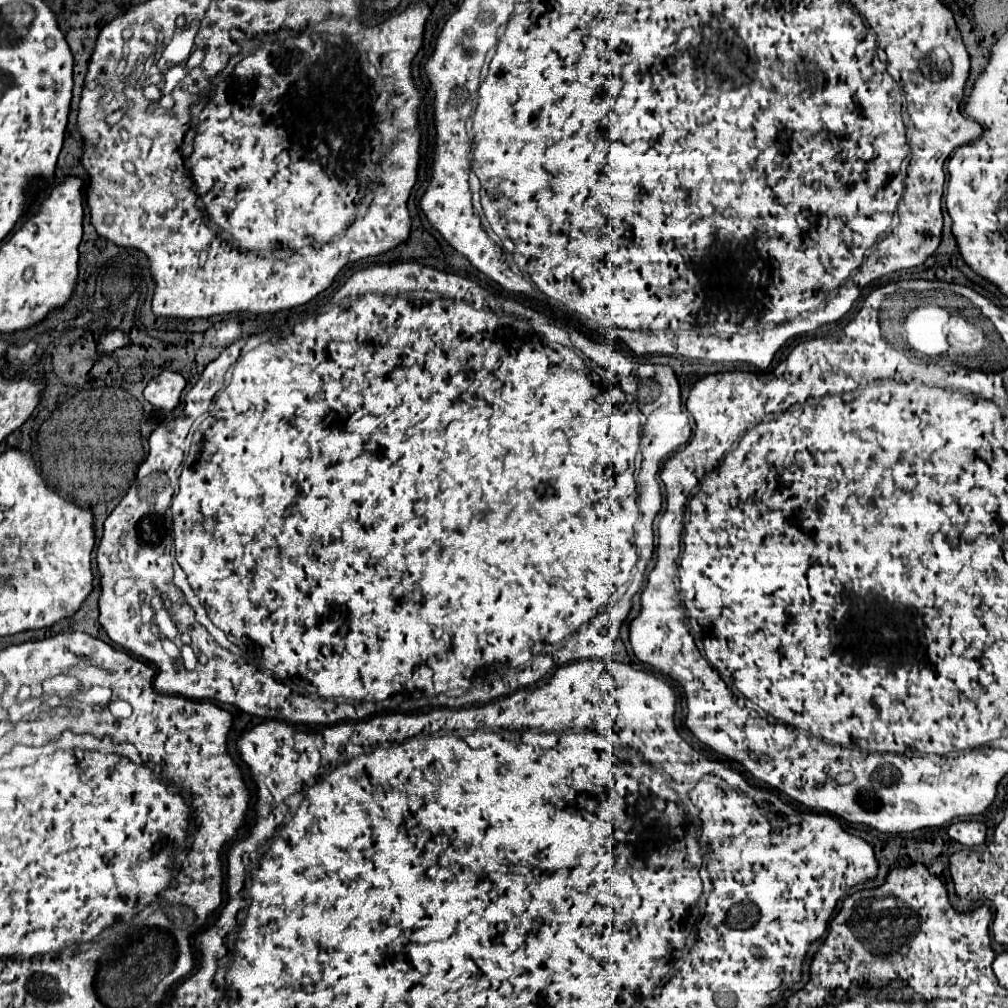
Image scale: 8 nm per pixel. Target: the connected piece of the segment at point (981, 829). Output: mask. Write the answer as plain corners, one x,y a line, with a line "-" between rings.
957,821
953,825
949,825
947,835
955,841
959,841
961,845
967,847
977,847
985,843
985,825
979,821

